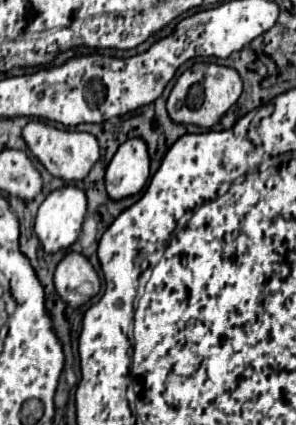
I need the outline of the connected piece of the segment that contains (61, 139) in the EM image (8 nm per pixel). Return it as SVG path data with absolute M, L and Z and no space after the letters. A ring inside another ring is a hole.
M29 121L23 127L23 139L29 151L45 165L45 169L53 177L61 177L65 181L81 181L99 159L99 143L95 135L85 131L65 131L65 129L47 125L43 121Z

